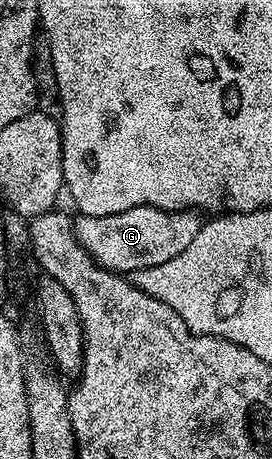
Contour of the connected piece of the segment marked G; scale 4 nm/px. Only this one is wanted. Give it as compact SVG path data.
M150 206L127 208L127 212L115 212L111 216L80 215L74 221L73 231L79 244L105 270L113 270L122 276L132 276L143 268L155 268L167 260L179 256L191 240L199 236L203 225L200 213L191 210L160 210Z

